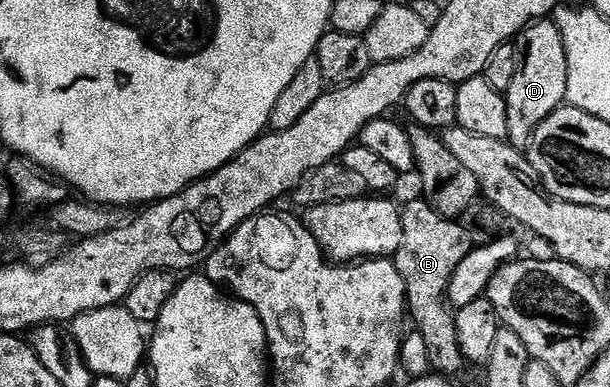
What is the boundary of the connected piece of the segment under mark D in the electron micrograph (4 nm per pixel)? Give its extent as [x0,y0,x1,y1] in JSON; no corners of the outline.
[505,20,568,150]

